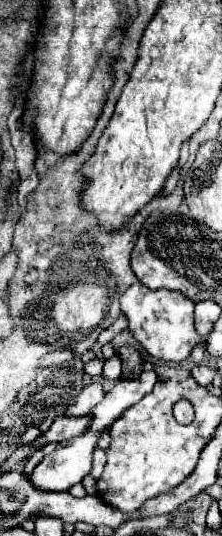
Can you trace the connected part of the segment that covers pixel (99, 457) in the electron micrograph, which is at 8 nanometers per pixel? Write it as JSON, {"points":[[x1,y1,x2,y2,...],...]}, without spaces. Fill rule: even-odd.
{"points":[[96,449,94,451,94,469,92,469,94,479,98,479,102,475,104,465,106,465,106,453,104,453,104,449]]}

